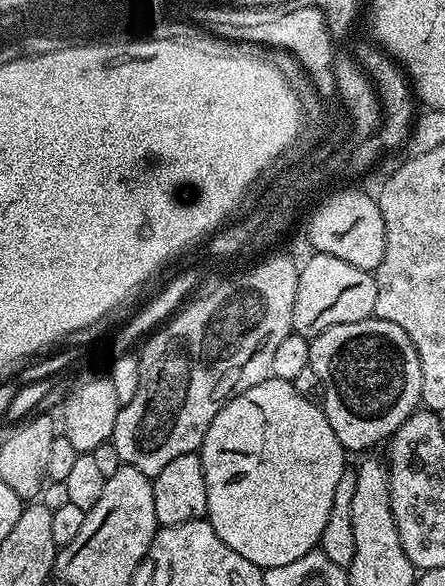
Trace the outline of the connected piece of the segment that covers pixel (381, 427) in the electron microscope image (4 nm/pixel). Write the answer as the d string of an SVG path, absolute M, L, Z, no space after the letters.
M371 316L359 322L336 324L324 332L320 332L310 339L310 367L312 368L312 372L316 372L316 376L320 376L320 380L322 381L320 405L328 416L328 424L332 424L332 432L336 432L336 440L340 440L340 444L347 452L354 452L354 450L366 450L362 452L373 451L370 449L377 442L382 444L389 440L396 432L396 428L400 428L400 424L404 424L404 420L408 420L408 416L419 409L422 400L422 381L420 380L420 360L416 356L416 348L412 344L412 340L404 332L404 328L400 328L388 320L380 320Z

